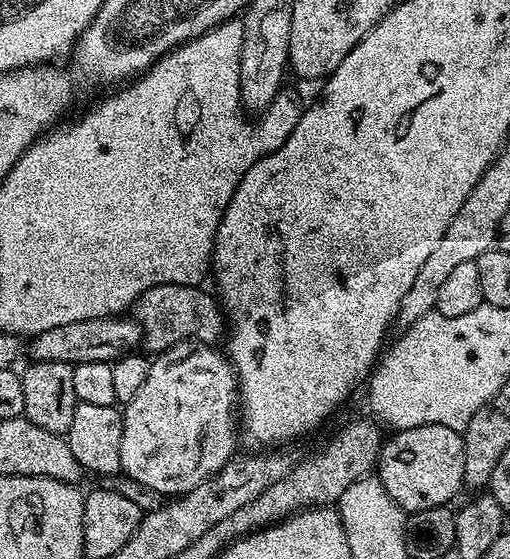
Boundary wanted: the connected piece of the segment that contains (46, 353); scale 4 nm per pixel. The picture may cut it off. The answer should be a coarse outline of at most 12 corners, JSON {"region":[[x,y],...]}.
{"region":[[129,315],[79,319],[32,338],[33,361],[110,363],[142,344]]}

